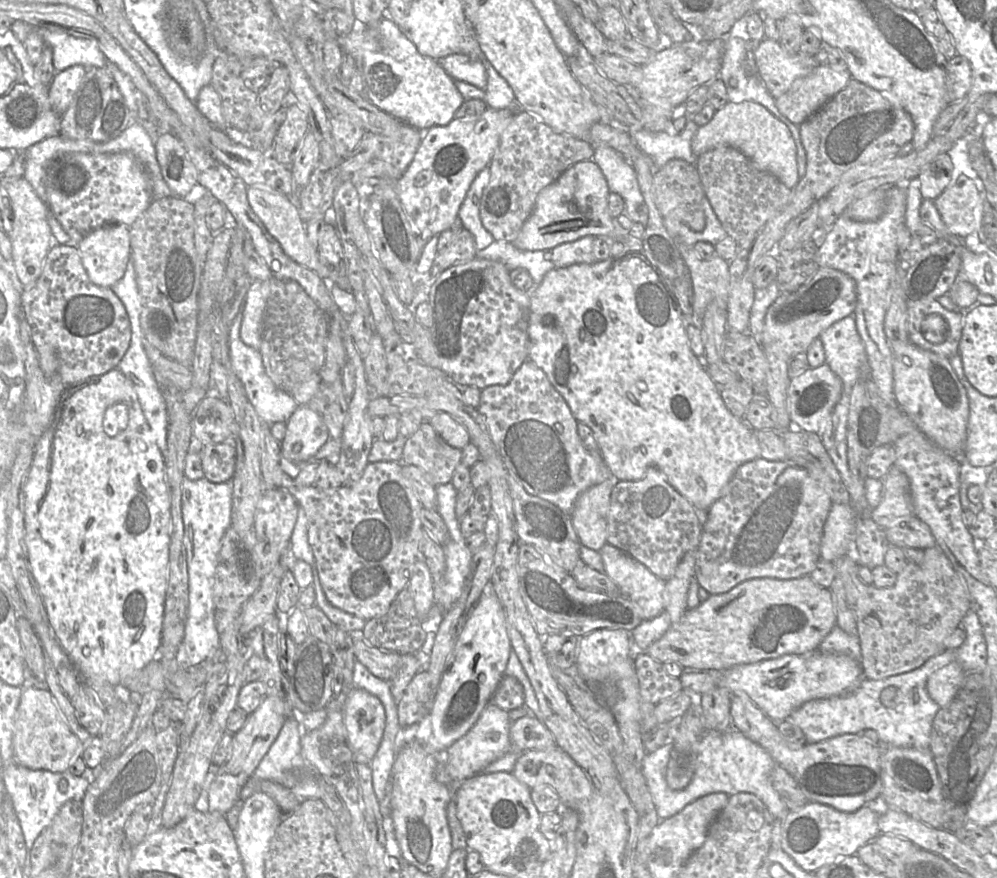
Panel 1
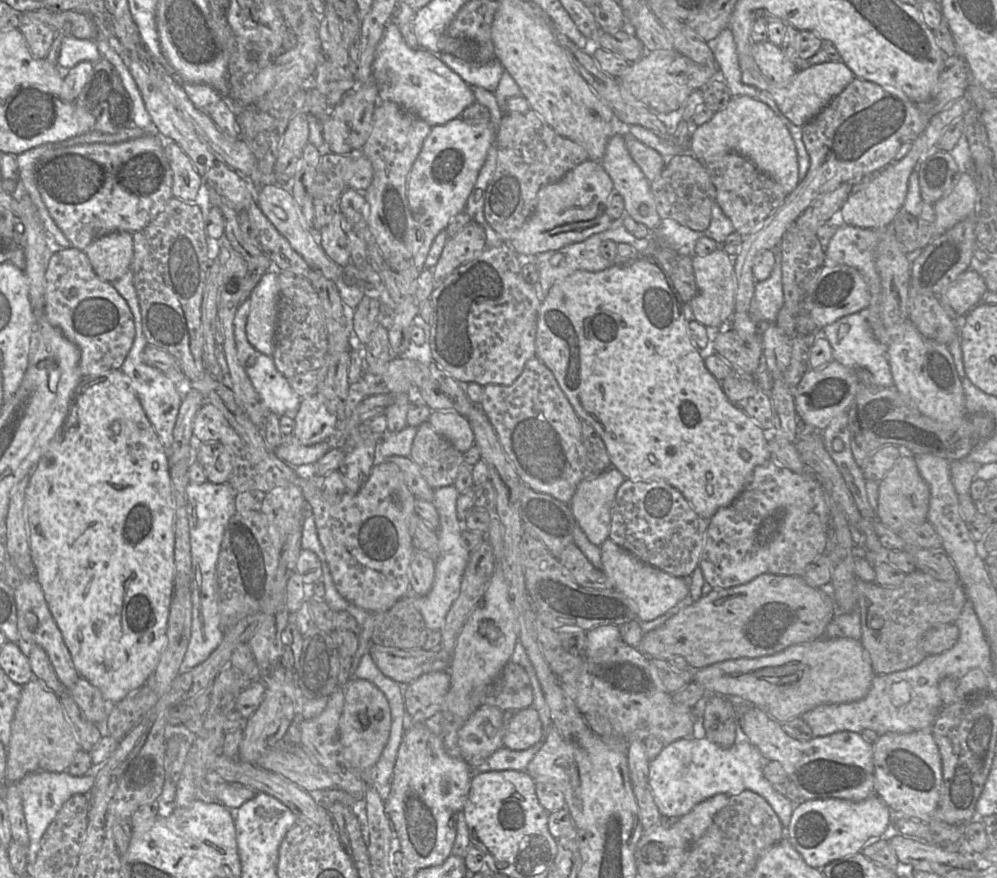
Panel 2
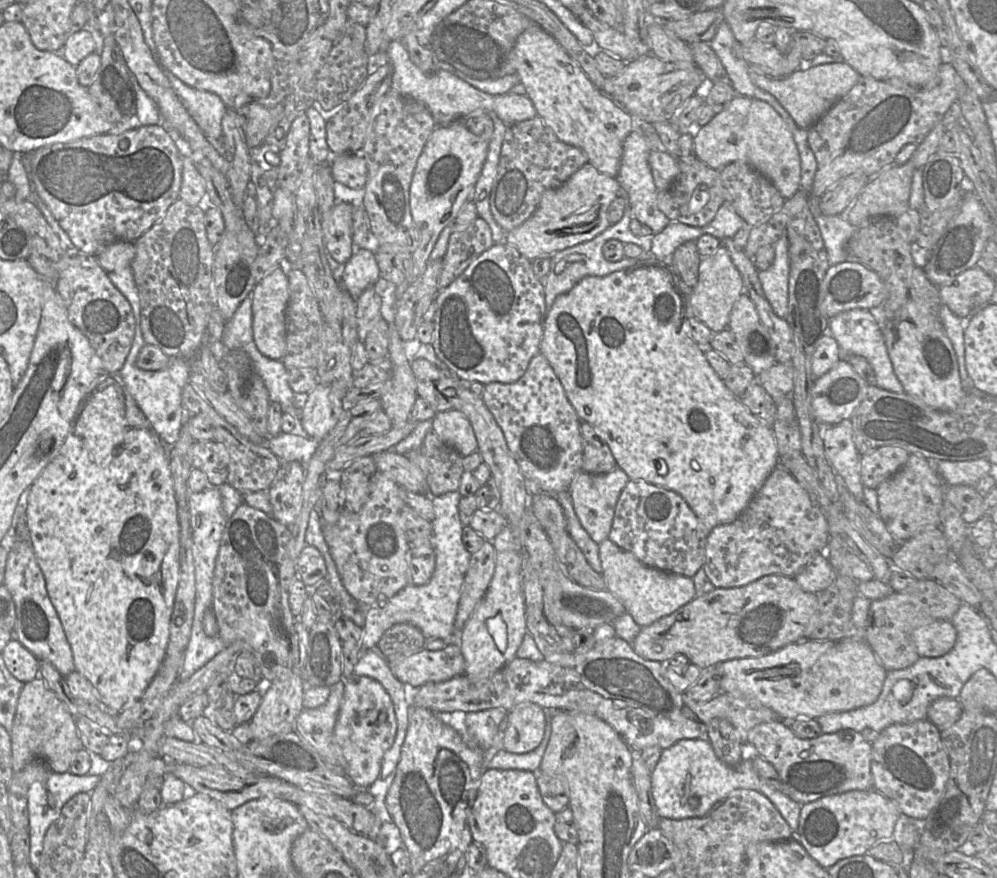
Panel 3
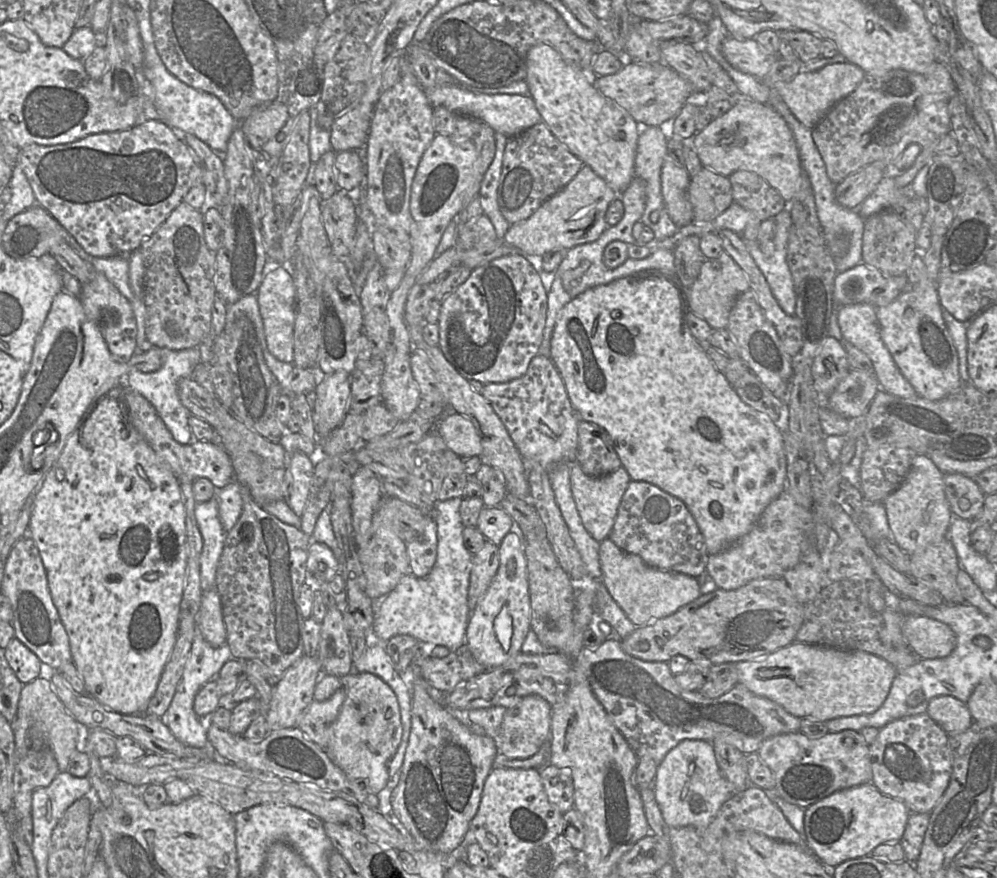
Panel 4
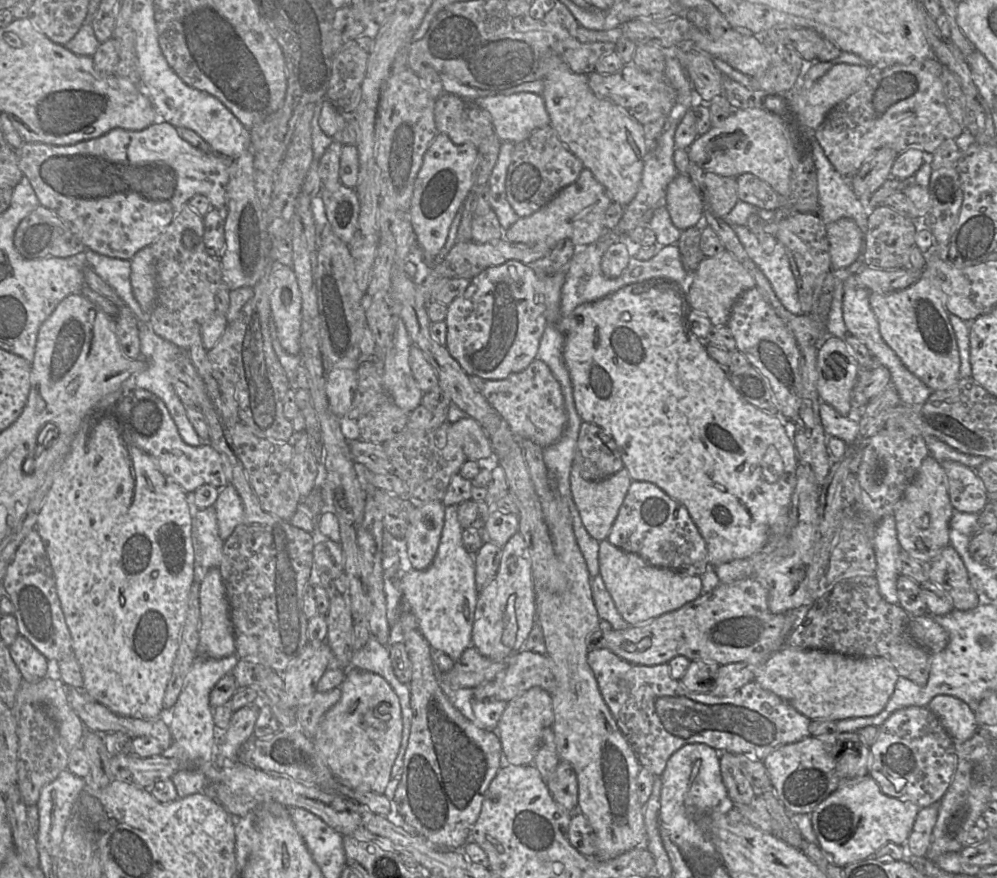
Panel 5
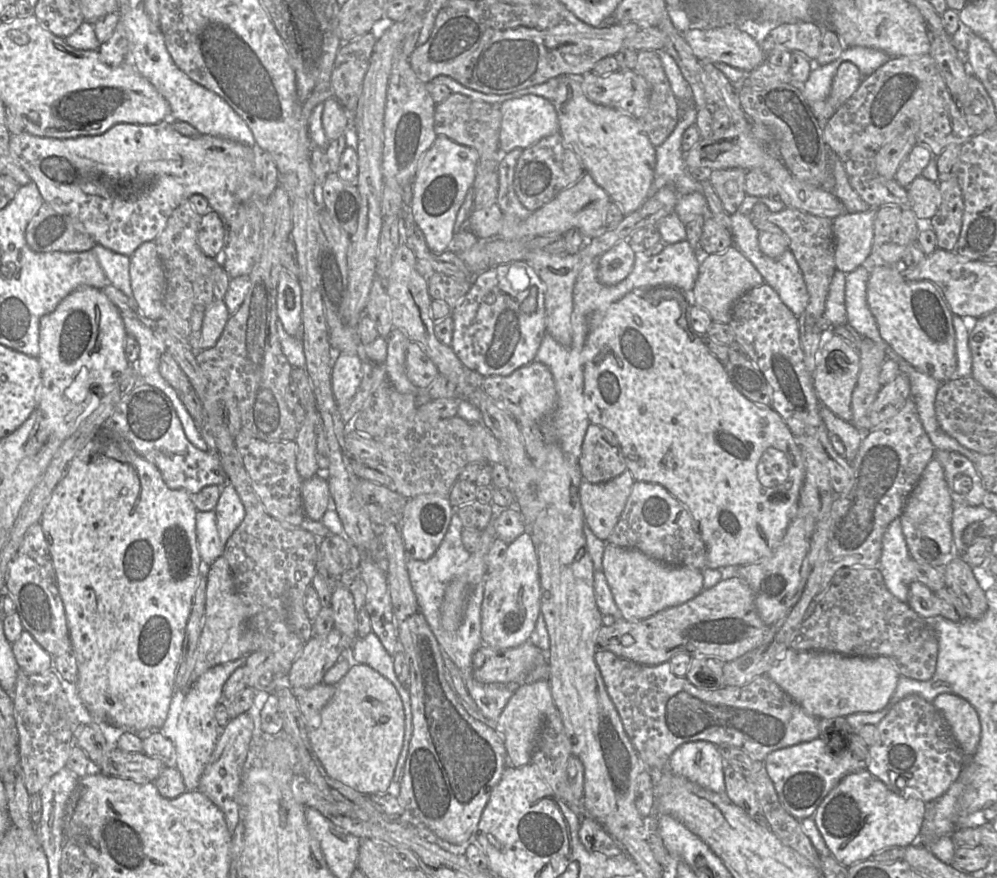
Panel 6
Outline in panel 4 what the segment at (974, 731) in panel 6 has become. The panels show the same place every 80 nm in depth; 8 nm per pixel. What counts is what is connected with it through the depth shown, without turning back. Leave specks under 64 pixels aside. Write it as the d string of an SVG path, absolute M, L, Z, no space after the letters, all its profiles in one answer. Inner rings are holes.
M949 695L937 696L931 699L926 714L949 736L963 733L973 723L967 705Z

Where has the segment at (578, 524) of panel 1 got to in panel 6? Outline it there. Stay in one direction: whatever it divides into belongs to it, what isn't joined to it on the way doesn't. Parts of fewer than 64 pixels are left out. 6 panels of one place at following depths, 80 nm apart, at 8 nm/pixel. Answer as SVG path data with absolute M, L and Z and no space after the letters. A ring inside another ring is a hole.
M628 469L605 483L582 480L579 493L584 518L593 534L600 540L606 541L614 530L634 482Z

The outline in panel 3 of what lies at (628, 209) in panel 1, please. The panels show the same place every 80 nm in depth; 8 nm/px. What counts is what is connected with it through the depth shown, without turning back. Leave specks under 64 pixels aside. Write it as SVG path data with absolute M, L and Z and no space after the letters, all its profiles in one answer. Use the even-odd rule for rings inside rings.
M641 129L631 131L623 143L621 164L616 180L625 194L626 205L630 207L633 218L652 229L652 235L661 232L671 221L660 211L657 205L657 189L653 180L648 158L653 149L665 151L656 132L645 135Z

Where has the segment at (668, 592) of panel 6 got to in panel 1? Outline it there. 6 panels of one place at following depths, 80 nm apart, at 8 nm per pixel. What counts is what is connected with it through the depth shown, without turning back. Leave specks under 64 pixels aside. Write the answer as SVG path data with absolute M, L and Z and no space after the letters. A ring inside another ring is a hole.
M606 543L600 550L604 573L618 586L621 594L642 609L642 619L658 616L664 609L665 580L654 575L641 562Z

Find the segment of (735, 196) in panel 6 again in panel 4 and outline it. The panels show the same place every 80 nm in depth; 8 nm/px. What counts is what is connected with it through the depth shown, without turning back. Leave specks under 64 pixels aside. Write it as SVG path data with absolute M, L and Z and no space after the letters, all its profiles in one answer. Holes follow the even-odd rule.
M703 167L690 179L688 198L693 207L693 222L712 221L733 203L731 182Z

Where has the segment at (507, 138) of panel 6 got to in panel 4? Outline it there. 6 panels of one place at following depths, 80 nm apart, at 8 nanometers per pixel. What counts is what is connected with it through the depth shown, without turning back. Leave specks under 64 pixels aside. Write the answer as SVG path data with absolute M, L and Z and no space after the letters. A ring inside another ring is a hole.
M437 85L424 89L432 107L444 106L449 111L479 119L489 124L495 132L511 138L517 136L542 121L533 98L520 94L484 94L475 93L460 85Z

